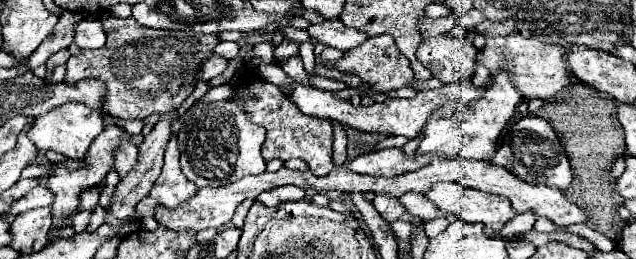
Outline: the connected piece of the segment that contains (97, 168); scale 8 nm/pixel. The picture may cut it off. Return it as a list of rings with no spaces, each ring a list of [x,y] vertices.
[[[108,122],[104,132],[100,136],[96,136],[94,144],[90,146],[90,152],[86,152],[86,156],[80,160],[82,166],[72,170],[72,168],[64,168],[64,166],[56,166],[52,170],[52,174],[48,176],[48,188],[54,194],[52,200],[52,226],[50,226],[50,240],[56,238],[56,234],[60,232],[62,226],[72,226],[74,220],[74,212],[78,208],[78,200],[80,200],[80,192],[88,190],[88,186],[96,186],[100,184],[106,174],[114,168],[114,154],[120,150],[120,140],[122,140],[122,128],[118,128],[118,124]]]

